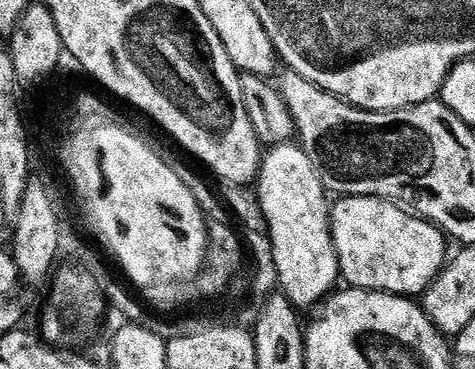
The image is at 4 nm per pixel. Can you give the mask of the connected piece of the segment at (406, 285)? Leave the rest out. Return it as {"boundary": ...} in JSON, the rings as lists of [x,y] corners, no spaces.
{"boundary":[[[342,197],[335,200],[330,210],[330,230],[334,236],[341,280],[355,289],[393,293],[410,299],[426,292],[448,260],[448,241],[438,226],[382,197]]]}

